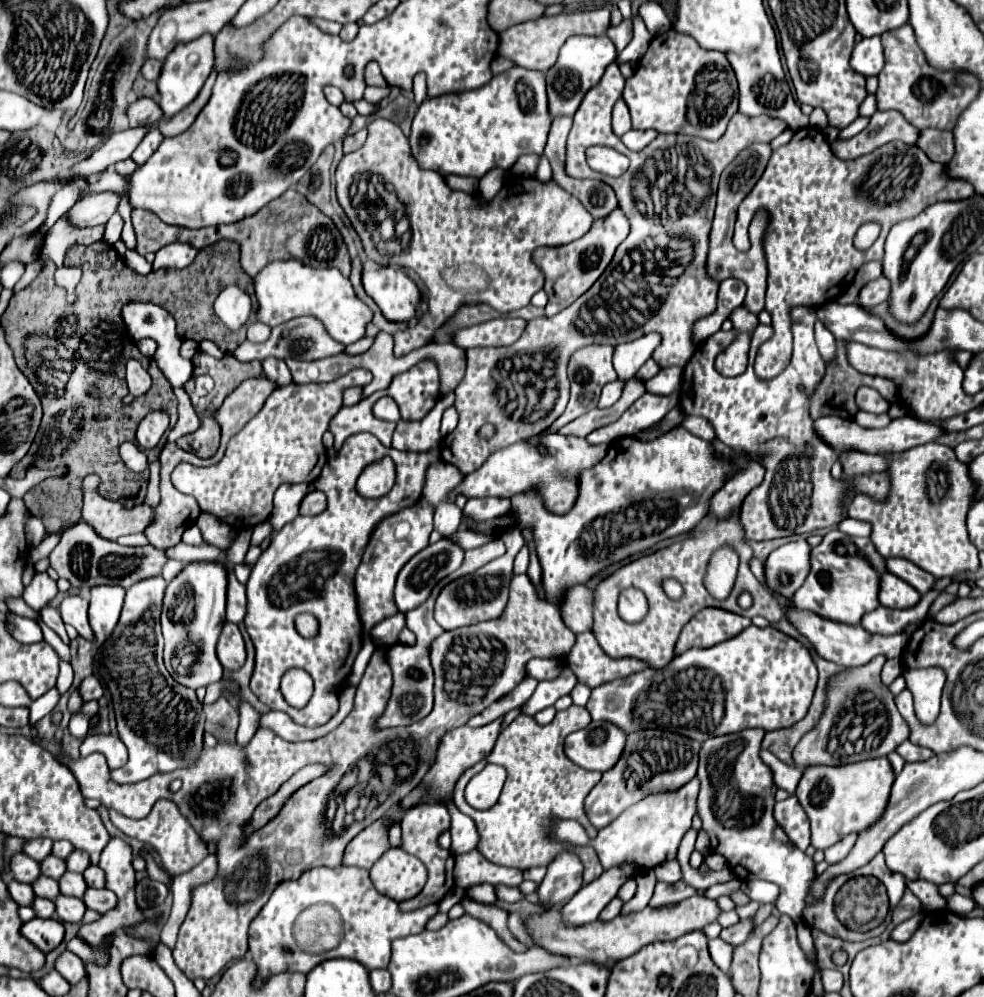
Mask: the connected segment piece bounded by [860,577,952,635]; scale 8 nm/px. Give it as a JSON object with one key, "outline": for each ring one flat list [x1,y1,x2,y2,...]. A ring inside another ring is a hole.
{"outline":[[936,579,934,587,922,595,922,599,918,601,918,605,910,607,910,609,902,609,902,611,894,611,894,609,886,609,886,607,878,607,870,613,866,613,862,617,862,627,868,629,870,633,880,633,880,635,894,635,900,633,906,625,916,623,920,619,924,619,930,611,930,605,936,601,936,597,950,585,952,579]]}

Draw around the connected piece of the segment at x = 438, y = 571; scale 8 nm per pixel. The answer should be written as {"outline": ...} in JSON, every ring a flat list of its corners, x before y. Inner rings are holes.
{"outline":[[440,539,438,543,434,545,428,545,426,549,422,549,420,553,416,553,398,573,396,577,396,587,394,587,394,603,398,607,400,613,406,613,414,607,418,607,420,603,424,603,432,591,432,587,442,579,446,577,448,573,452,573,454,569,458,569,458,563,462,563,462,555,464,551,456,545,452,545,450,541,444,541]]}

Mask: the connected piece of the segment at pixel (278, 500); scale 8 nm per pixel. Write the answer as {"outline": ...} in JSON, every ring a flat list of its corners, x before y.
{"outline":[[306,483,298,485,280,485,274,495,274,509,270,513,270,523,274,531,280,531,286,523,294,521,298,517,298,505,310,493,312,487]]}

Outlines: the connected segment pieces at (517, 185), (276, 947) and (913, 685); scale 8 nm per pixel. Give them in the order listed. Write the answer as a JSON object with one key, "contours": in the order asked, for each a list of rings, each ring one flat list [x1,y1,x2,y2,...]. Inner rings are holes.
{"contours":[[[374,119,368,125,366,143,354,153,346,153,336,169,336,193,346,215,354,223,356,209,352,207,348,189,358,175,382,175,386,183,392,183,396,197,404,203,410,219,410,249,402,253,398,263,404,263,424,281,428,289,428,311,418,319,414,327,392,333,394,355,402,357,422,345,426,345,434,331,450,317,460,305,487,304,500,313,522,309,530,303,532,295,542,289,544,273,534,265,532,253,542,245,566,245,588,233,592,215,584,205,558,189,554,181,542,183,538,179,510,177,494,201,480,205,472,195,454,191,446,185,438,173,422,173,414,165,408,139,388,119],[460,265,486,267,488,289,480,293,454,291,446,283,446,273]],[[316,867,306,871,296,881,284,881,276,887,270,901,262,907,262,911,254,917,250,923,250,953,252,959,260,965,258,981,264,981,272,973,280,971,292,971,292,973,310,973,318,963,326,959,354,959,362,963,368,971,370,969,386,969,390,961,390,943,398,937,422,933,426,929,426,923,430,917,438,913,438,903,414,909,414,911,402,911,396,901,388,899,386,895,380,895,366,869,360,867],[314,903,330,903,338,909,344,921,346,935,340,941,338,949,332,949,330,953,304,953,292,935,292,925,298,913,302,909,314,905]],[[904,669,902,677,906,679,908,689,914,695,916,715,922,723,934,723,940,711,940,693,944,687,944,671,930,669]]]}

